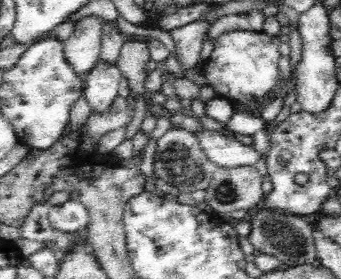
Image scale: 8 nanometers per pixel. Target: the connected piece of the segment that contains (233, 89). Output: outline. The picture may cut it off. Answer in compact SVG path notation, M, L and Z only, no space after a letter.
M239 28L222 30L216 35L212 55L203 63L205 84L213 88L216 95L220 94L220 98L232 98L232 101L242 102L244 106L260 102L274 90L280 74L279 40L263 30L256 32Z

